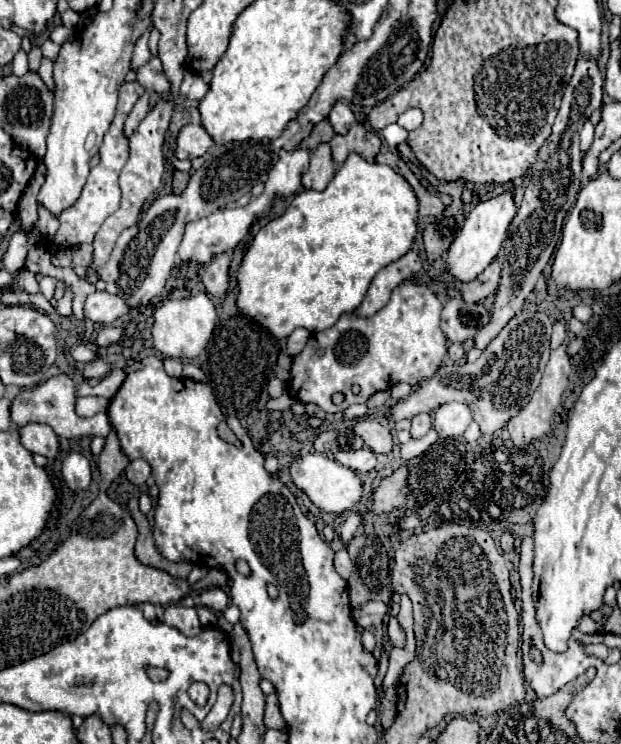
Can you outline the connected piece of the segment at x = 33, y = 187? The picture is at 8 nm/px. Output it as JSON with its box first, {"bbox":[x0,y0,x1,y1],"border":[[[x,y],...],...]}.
{"bbox":[18,175,44,229],"border":[[[34,175],[32,183],[28,183],[24,195],[20,197],[20,203],[18,203],[18,217],[22,221],[22,229],[34,229],[34,223],[38,219],[38,213],[36,213],[36,195],[40,191],[44,183],[44,177],[42,175]]]}

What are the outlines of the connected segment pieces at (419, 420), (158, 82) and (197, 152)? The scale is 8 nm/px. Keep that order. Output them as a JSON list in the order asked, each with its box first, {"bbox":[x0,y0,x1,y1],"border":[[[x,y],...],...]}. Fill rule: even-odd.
[{"bbox":[410,413,432,437],"border":[[[420,413],[420,415],[416,415],[416,417],[412,419],[412,429],[410,429],[412,437],[422,437],[422,435],[426,435],[430,429],[432,429],[432,417],[430,417],[428,413]]]},{"bbox":[136,57,170,95],"border":[[[150,57],[150,61],[146,65],[136,69],[136,81],[146,89],[156,91],[158,95],[162,95],[170,89],[170,83],[166,81],[166,77],[162,73],[162,63],[158,57]]]},{"bbox":[176,123,214,159],"border":[[[188,123],[180,129],[176,137],[176,157],[178,159],[202,157],[212,145],[214,145],[212,137],[204,131],[200,123]]]}]

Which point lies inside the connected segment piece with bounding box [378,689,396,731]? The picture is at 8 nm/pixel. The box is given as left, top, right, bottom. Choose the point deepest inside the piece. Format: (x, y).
(387, 711)

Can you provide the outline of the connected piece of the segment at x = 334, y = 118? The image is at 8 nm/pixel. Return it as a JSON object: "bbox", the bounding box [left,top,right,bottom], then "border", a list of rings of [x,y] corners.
{"bbox":[328,101,356,135],"border":[[[336,101],[336,103],[332,105],[332,111],[330,111],[330,115],[328,115],[328,121],[332,123],[332,127],[334,127],[336,133],[344,135],[356,119],[354,119],[354,113],[350,111],[350,107],[348,107],[346,103]]]}

